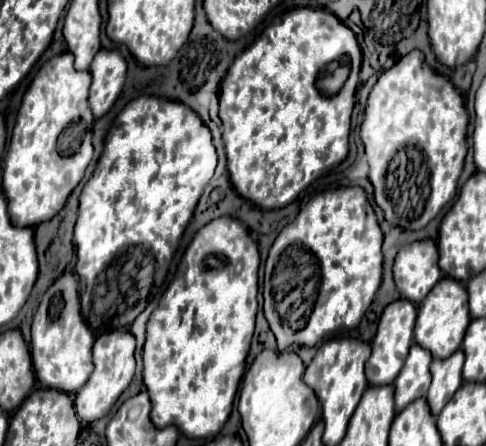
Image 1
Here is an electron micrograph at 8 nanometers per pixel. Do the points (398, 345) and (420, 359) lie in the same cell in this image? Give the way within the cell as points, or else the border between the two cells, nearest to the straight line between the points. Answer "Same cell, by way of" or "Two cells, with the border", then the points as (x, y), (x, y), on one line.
Two cells, with the border (393, 385), (397, 375), (400, 374), (406, 363), (411, 347), (415, 343)

